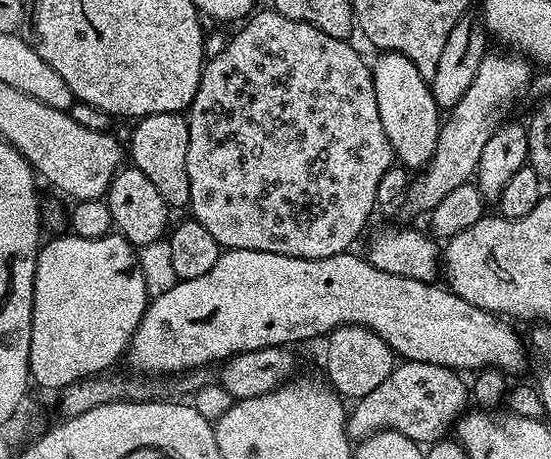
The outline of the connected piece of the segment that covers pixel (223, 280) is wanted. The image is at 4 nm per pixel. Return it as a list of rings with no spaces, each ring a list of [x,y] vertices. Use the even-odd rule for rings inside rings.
[[[224,250],[219,260],[214,264],[214,268],[210,268],[210,272],[205,272],[202,276],[194,276],[194,280],[186,280],[185,282],[178,280],[174,284],[174,288],[170,288],[170,292],[162,292],[162,296],[149,301],[148,307],[144,310],[142,320],[138,324],[138,328],[128,345],[126,362],[132,365],[129,367],[133,371],[145,376],[179,376],[185,372],[199,371],[201,368],[204,368],[200,366],[208,366],[211,362],[216,362],[215,364],[223,363],[225,360],[242,352],[254,352],[255,350],[270,348],[271,346],[288,348],[293,345],[291,342],[304,342],[307,338],[314,337],[315,334],[327,336],[339,326],[345,325],[364,326],[368,330],[373,330],[378,336],[382,336],[382,340],[386,340],[386,344],[392,349],[393,355],[410,362],[438,364],[457,372],[465,372],[464,370],[475,372],[483,370],[486,366],[493,366],[495,370],[502,370],[508,376],[513,376],[512,374],[518,373],[523,368],[524,346],[526,350],[525,339],[523,342],[507,326],[509,323],[503,317],[494,315],[489,310],[483,310],[466,300],[462,300],[462,296],[455,294],[451,288],[445,288],[443,285],[440,287],[440,284],[423,282],[413,278],[403,278],[400,274],[382,272],[378,268],[374,268],[367,257],[360,255],[359,258],[358,255],[352,253],[345,252],[343,254],[335,254],[334,256],[326,256],[325,258],[295,258],[294,256],[278,256],[274,252]]]

